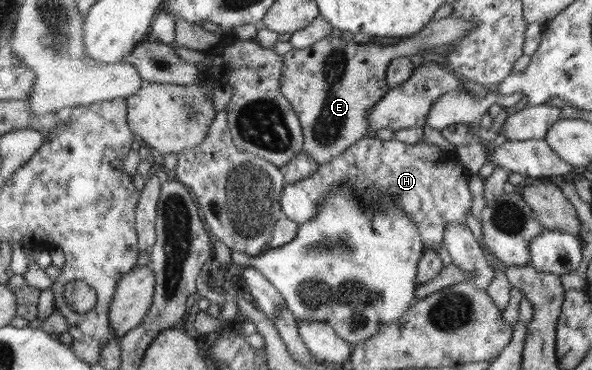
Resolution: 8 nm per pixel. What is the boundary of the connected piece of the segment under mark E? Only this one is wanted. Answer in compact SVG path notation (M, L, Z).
M449 16L440 20L432 20L420 32L404 37L397 44L388 46L371 42L346 41L342 37L334 37L330 34L312 46L302 49L293 47L283 56L284 66L280 76L280 88L281 93L290 101L291 107L298 115L303 130L303 151L312 160L316 160L319 165L340 156L344 150L350 148L351 144L358 142L368 134L370 123L366 118L368 118L370 110L382 100L384 94L390 89L386 82L386 68L390 66L391 60L422 54L426 50L430 51L430 48L436 48L436 46L449 46L468 35L470 29L472 29L470 22Z

